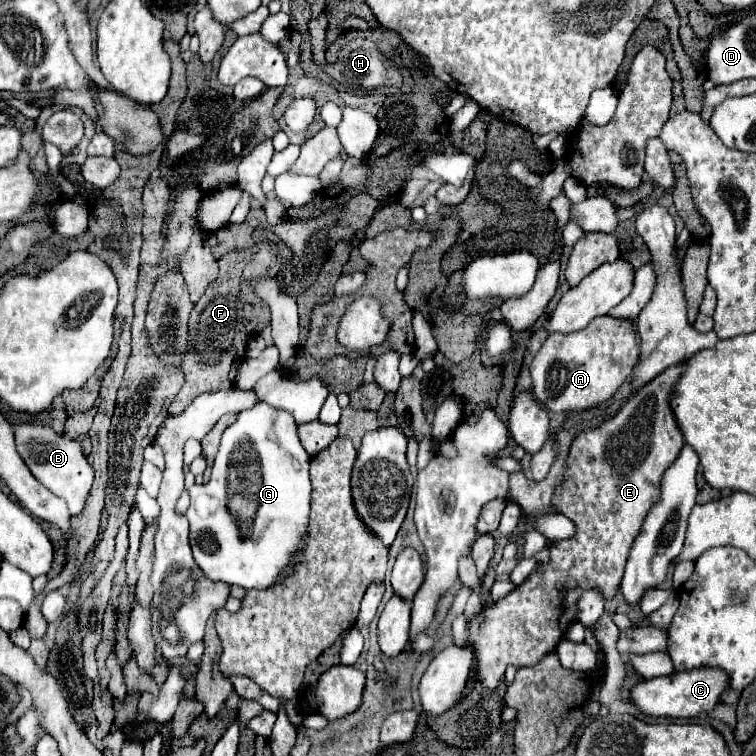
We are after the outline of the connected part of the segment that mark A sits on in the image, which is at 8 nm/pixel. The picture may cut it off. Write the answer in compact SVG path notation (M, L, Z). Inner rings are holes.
M599 316L583 330L555 334L545 340L531 362L533 396L551 412L585 412L597 408L629 378L637 358L639 346L633 322Z

